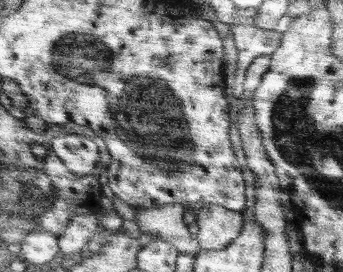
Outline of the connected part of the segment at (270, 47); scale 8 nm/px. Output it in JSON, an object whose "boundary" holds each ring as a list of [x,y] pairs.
{"boundary":[[[239,20],[238,23],[231,27],[234,44],[238,49],[237,69],[234,73],[235,78],[232,91],[237,98],[242,95],[244,90],[242,83],[246,78],[247,68],[255,58],[270,56],[279,48],[282,33],[274,30],[259,29],[252,22],[242,20]]]}

